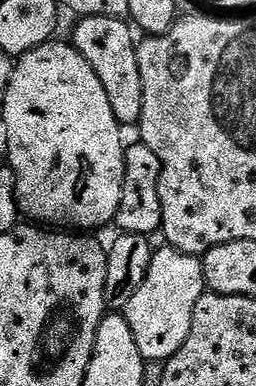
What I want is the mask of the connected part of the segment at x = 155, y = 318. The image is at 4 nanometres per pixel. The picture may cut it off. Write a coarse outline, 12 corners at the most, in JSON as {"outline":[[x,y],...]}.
{"outline":[[163,245],[121,314],[145,361],[185,345],[203,260]]}

